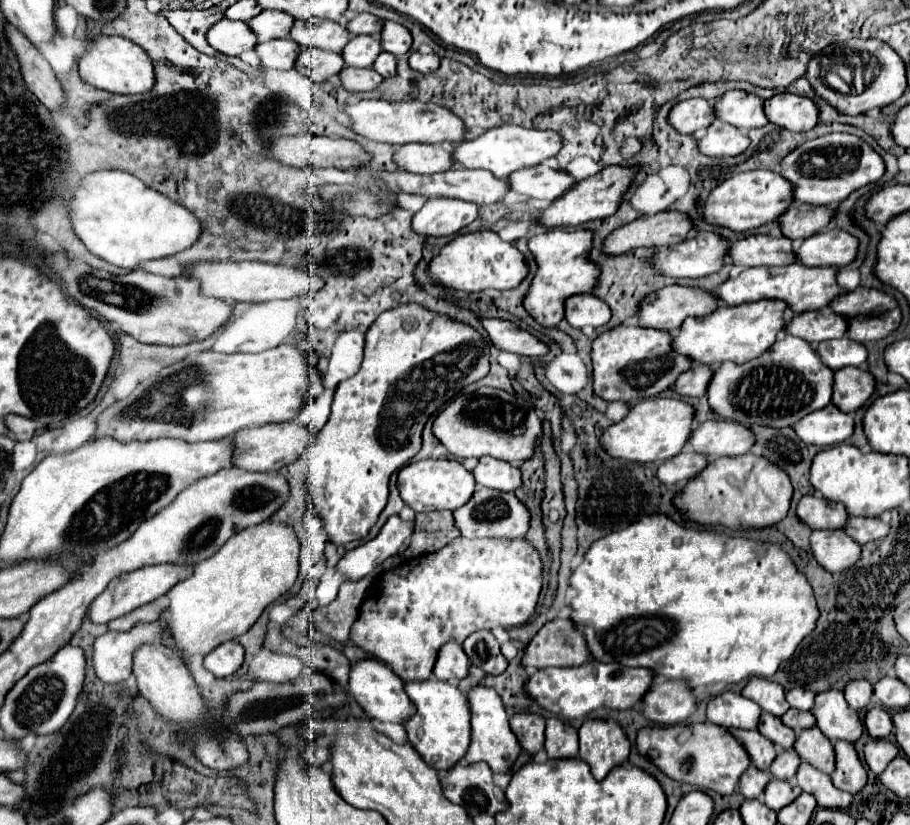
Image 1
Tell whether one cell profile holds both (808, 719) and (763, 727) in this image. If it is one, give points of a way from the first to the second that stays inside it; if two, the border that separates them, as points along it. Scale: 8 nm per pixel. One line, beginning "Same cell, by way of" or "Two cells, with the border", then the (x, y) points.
Two cells, with the border (780, 717), (780, 720), (782, 720), (782, 722), (786, 726), (788, 726), (788, 728), (791, 728), (795, 733), (798, 734)

